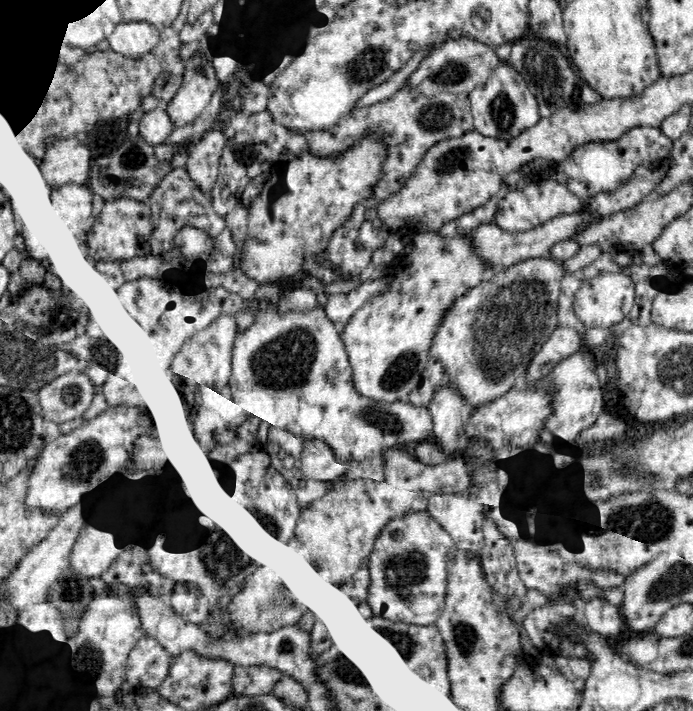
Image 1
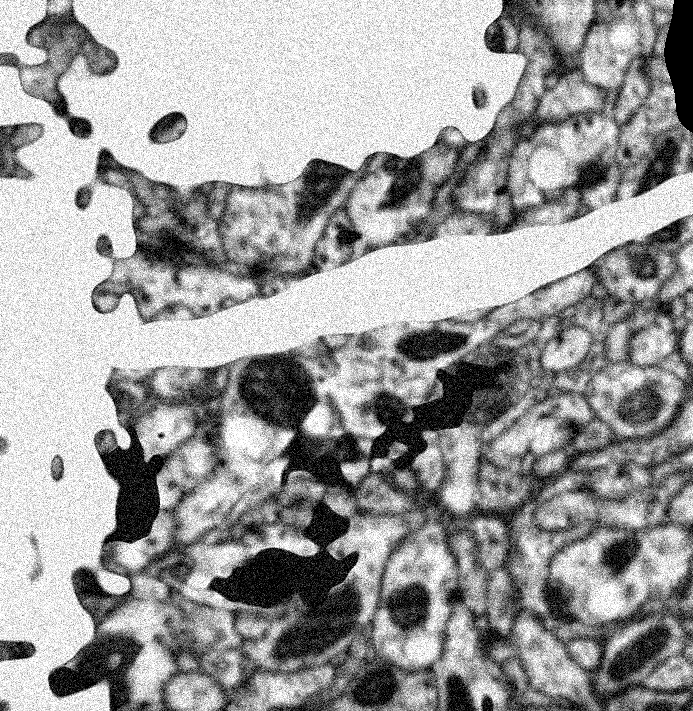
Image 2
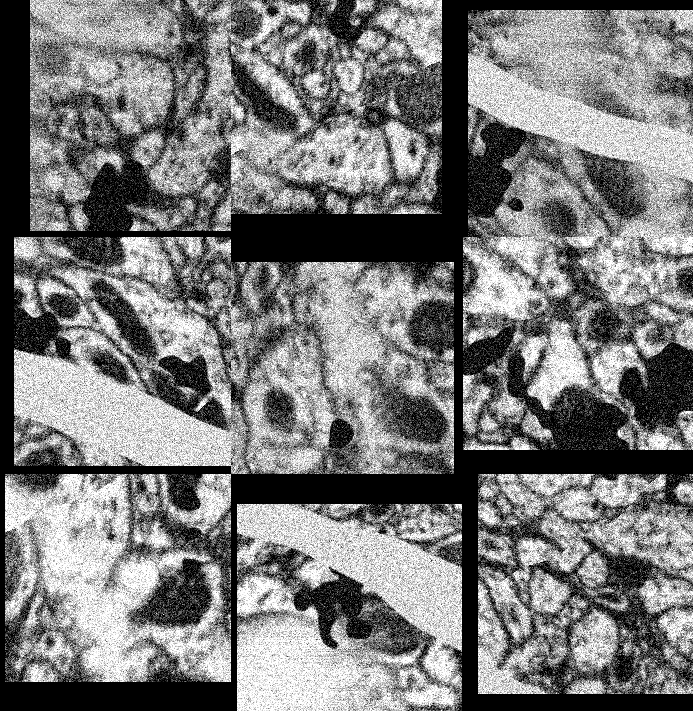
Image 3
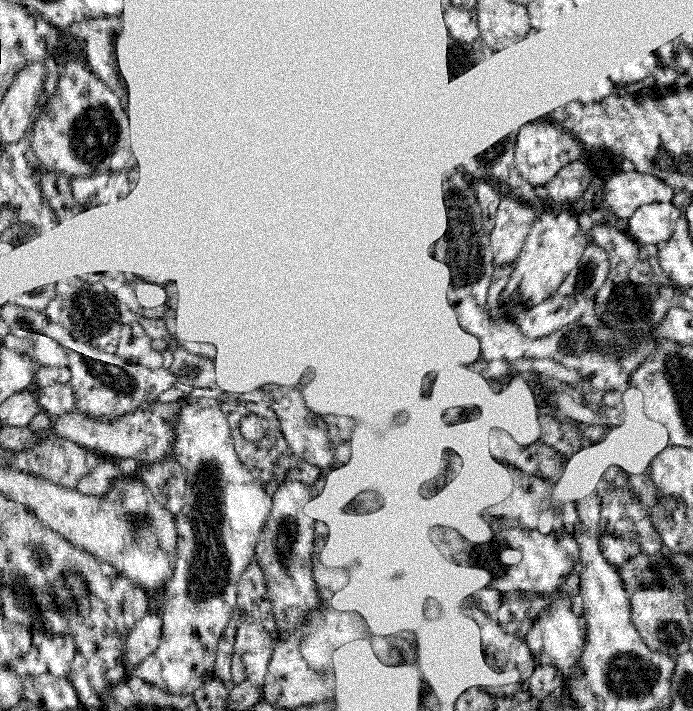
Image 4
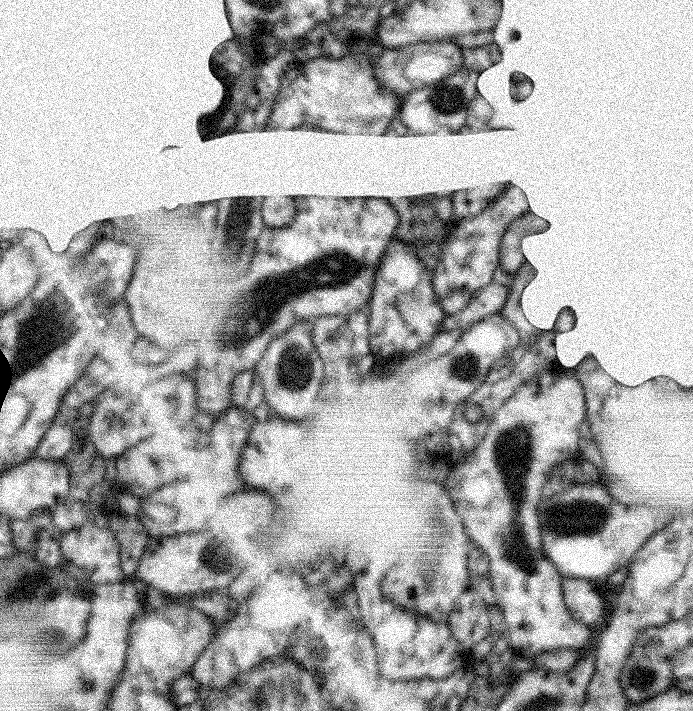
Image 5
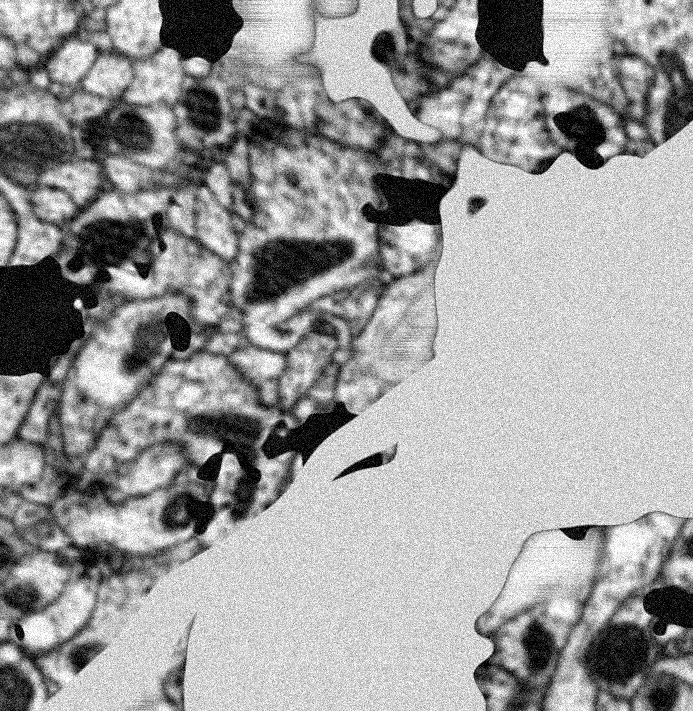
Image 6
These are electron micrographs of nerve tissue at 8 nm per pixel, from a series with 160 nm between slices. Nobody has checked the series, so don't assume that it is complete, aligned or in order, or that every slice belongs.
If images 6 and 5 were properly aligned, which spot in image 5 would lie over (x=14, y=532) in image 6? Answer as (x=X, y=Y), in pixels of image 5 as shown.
(x=44, y=558)

